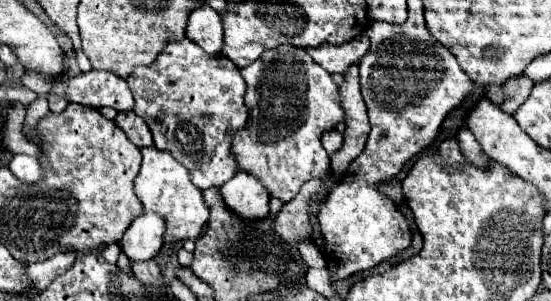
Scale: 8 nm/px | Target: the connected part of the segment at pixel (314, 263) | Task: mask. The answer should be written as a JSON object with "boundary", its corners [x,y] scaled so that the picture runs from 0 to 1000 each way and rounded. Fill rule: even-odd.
{"boundary":[[[543,794],[539,804],[541,831],[561,890],[583,894],[593,884],[593,864],[590,864],[581,827],[564,797],[555,804]]]}

